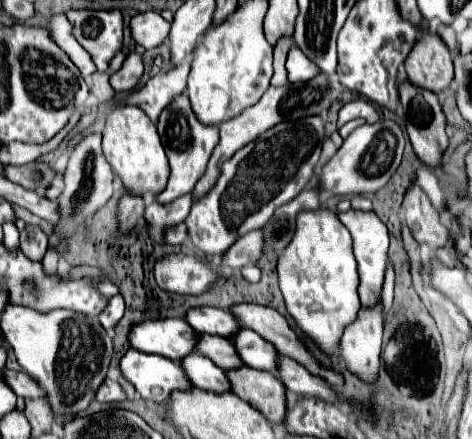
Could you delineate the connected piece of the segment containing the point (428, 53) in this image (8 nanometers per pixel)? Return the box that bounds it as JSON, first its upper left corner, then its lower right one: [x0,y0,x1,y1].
[405,32,453,92]

